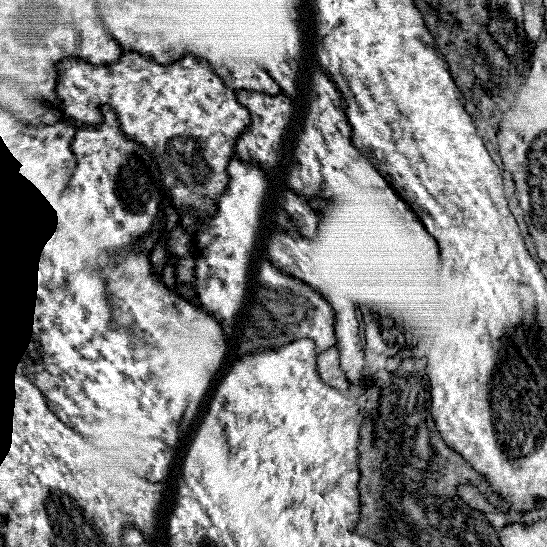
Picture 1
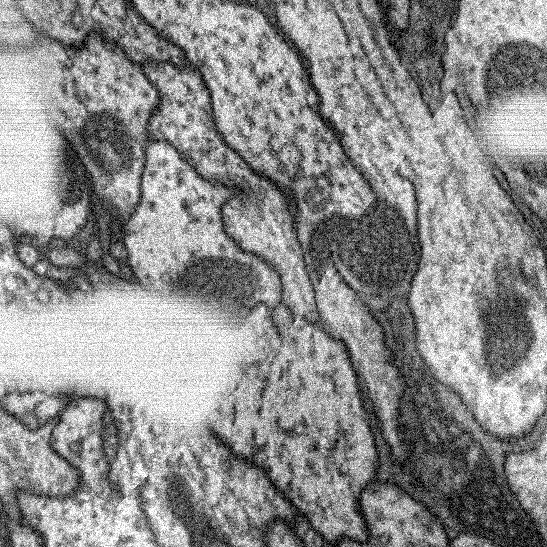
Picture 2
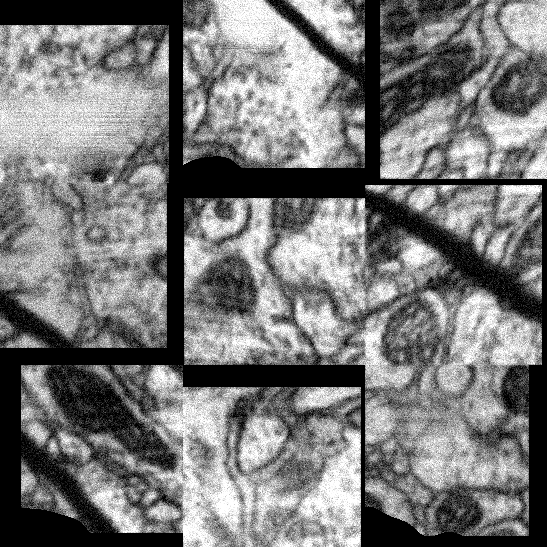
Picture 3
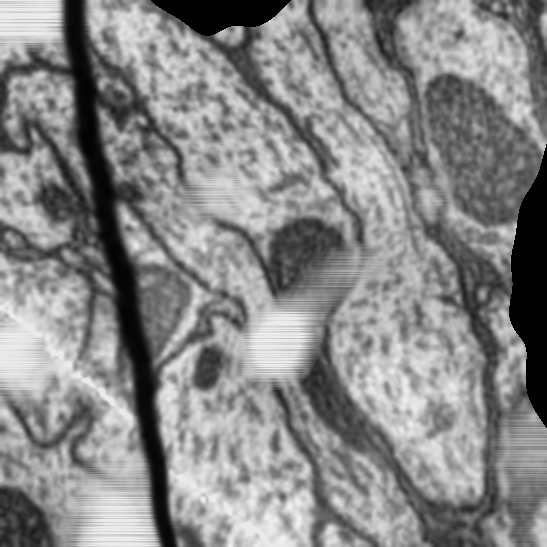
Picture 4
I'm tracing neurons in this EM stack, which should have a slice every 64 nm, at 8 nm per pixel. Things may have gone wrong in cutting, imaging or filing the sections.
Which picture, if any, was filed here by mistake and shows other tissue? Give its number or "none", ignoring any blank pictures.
3

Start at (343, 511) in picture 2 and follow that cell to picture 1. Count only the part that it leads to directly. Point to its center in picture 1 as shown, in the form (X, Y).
(287, 443)

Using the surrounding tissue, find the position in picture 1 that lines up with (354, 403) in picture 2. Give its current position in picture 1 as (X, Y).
(344, 459)

